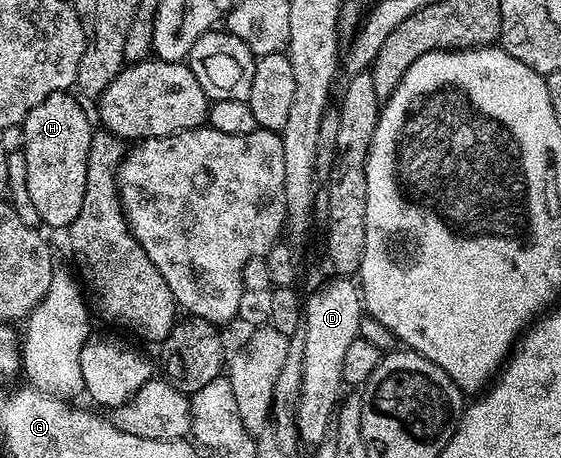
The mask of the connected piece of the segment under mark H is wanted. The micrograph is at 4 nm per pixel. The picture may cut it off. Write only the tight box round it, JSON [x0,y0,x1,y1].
[22,91,93,230]

